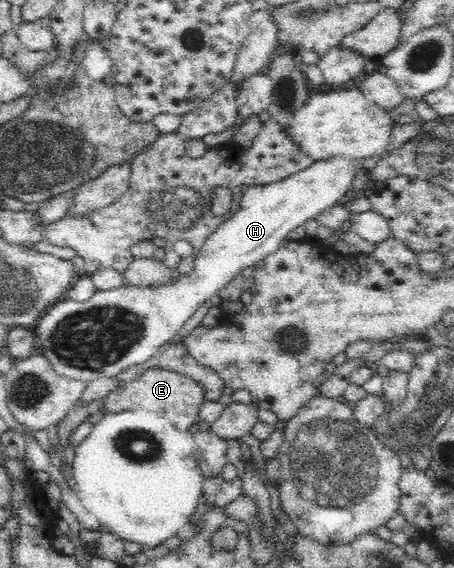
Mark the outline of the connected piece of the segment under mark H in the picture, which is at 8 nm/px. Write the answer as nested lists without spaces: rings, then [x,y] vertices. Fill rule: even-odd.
[[[335,157],[326,161],[314,161],[306,170],[300,170],[284,180],[271,182],[266,186],[244,186],[240,208],[232,218],[222,222],[208,235],[200,250],[194,254],[194,270],[190,274],[180,275],[173,278],[169,285],[159,287],[123,284],[117,289],[98,290],[86,302],[76,302],[64,297],[48,308],[33,327],[41,354],[48,359],[56,375],[66,380],[86,383],[102,378],[115,378],[126,368],[143,364],[174,338],[184,322],[190,320],[206,300],[225,288],[232,278],[242,274],[244,268],[251,268],[256,262],[278,250],[288,232],[315,218],[332,205],[339,204],[348,188],[352,187],[356,168],[364,168],[360,163],[363,160]]]

